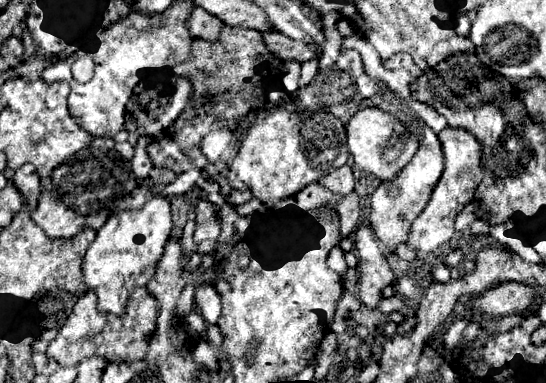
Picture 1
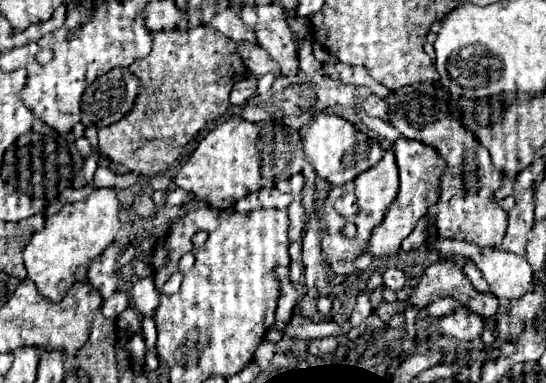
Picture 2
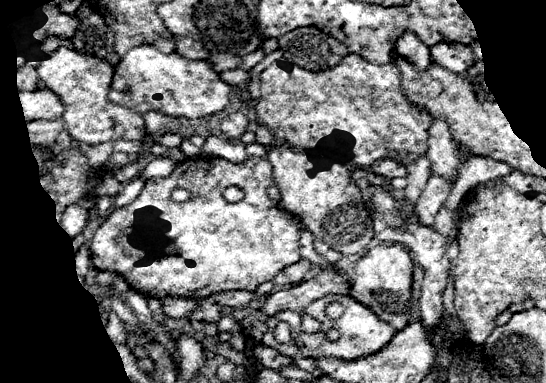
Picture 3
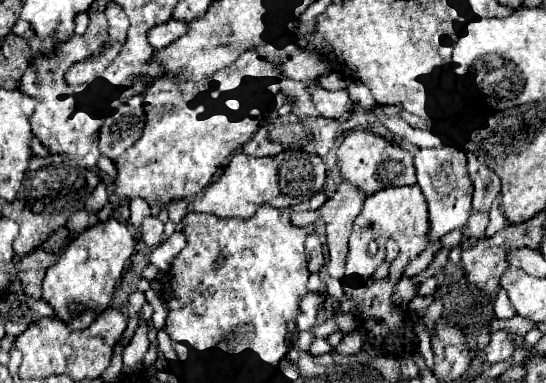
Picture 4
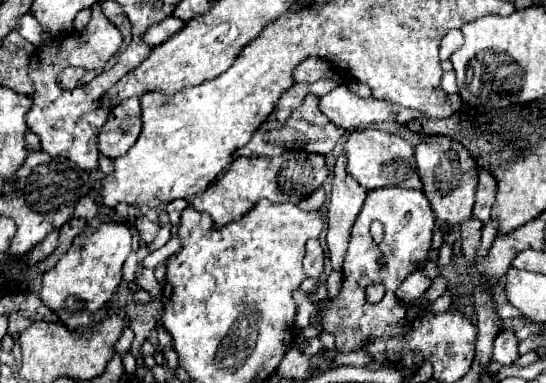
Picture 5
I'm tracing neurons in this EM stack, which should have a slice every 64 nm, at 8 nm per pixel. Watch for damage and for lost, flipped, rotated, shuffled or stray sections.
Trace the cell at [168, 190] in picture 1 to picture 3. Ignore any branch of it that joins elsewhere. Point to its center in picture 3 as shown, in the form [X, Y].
[236, 77]

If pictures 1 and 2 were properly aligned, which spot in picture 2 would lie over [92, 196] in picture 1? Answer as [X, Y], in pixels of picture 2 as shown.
[42, 183]

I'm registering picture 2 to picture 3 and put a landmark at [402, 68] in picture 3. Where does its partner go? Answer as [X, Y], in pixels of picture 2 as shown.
[165, 29]

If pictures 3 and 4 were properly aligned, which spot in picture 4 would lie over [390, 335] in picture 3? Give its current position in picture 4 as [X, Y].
[414, 185]

